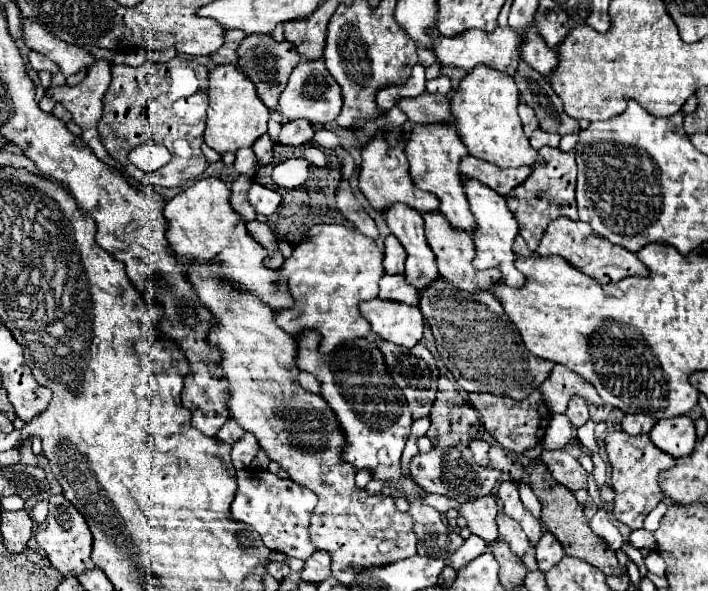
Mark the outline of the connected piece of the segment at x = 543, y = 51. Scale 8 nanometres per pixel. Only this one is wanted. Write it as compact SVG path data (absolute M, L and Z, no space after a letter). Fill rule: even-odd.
M533 27L527 29L527 33L523 33L523 37L527 37L527 41L523 41L523 61L527 61L541 75L549 77L549 73L557 65L555 51L551 51L547 47L543 37L539 37L539 33Z

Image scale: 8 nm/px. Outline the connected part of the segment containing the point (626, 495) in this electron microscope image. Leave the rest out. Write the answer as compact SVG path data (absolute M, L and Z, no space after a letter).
M623 431L619 433L607 433L605 437L607 457L611 463L611 487L615 491L615 503L613 503L613 517L621 523L625 523L631 529L641 529L643 519L651 509L657 507L657 503L663 499L663 493L657 485L657 475L661 469L673 467L675 459L667 457L659 447L655 447L649 439L649 435L643 437L631 437Z

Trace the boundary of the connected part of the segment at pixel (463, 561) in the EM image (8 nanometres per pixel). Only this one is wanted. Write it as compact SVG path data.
M469 535L469 539L467 539L449 559L445 560L445 564L449 567L453 567L455 571L459 571L463 565L467 565L469 561L477 559L479 555L483 555L485 549L487 549L487 543L485 543L481 537Z

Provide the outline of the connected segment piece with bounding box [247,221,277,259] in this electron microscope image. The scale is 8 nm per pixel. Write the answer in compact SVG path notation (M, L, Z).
M249 221L247 223L247 231L251 233L251 237L261 243L267 251L269 251L269 257L273 259L273 255L277 253L277 239L273 235L273 231L267 227L267 223L259 223L259 221Z

